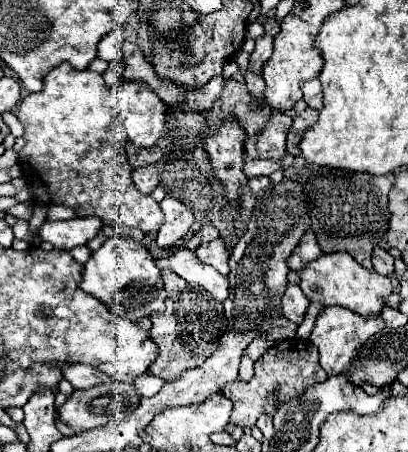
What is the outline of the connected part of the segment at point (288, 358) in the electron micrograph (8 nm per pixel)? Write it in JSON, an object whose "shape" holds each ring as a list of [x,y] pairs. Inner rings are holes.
{"shape":[[[308,339],[280,341],[278,345],[270,347],[270,351],[264,353],[254,363],[254,377],[250,381],[246,381],[246,383],[234,381],[220,389],[220,393],[226,395],[228,399],[232,399],[232,403],[234,403],[230,421],[238,427],[254,427],[260,413],[274,415],[278,401],[290,401],[294,397],[298,397],[314,381],[326,379],[326,373],[316,363],[318,363],[318,349]],[[316,371],[320,371],[318,377],[316,377]]]}

